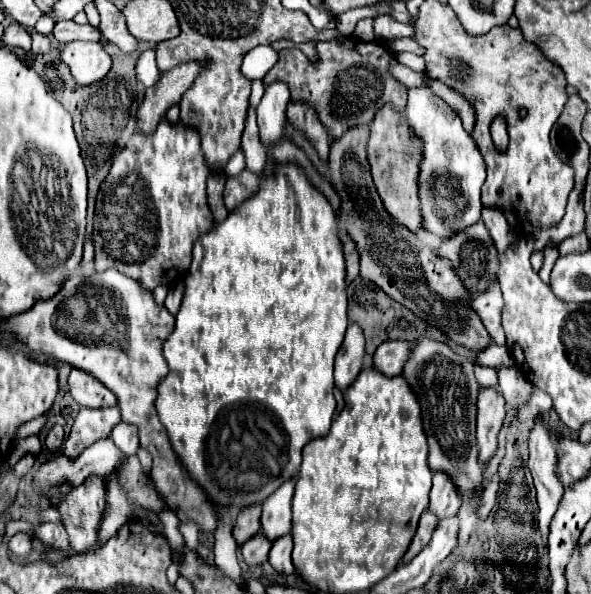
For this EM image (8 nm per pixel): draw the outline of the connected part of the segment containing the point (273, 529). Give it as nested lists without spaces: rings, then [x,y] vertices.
[[[294,479],[286,481],[282,487],[278,487],[278,491],[274,491],[274,495],[270,495],[270,499],[264,501],[262,505],[262,517],[260,517],[260,525],[262,525],[262,533],[266,535],[266,539],[276,541],[282,535],[288,535],[292,529],[292,511],[290,511],[290,501],[292,501],[292,493],[294,493]]]

